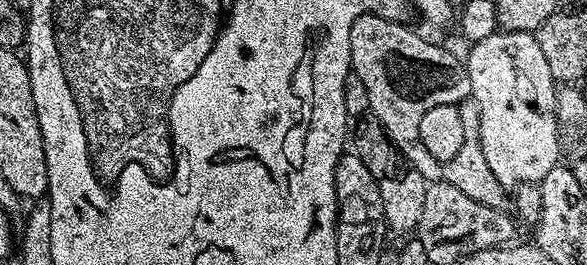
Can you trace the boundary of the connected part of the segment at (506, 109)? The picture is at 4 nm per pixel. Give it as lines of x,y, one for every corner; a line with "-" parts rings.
502,30
488,36
488,40
473,43
469,49
470,55
465,55
464,65
472,84
472,97
478,105
478,131
484,160
488,160
492,176
496,176
504,188
513,188
522,182
541,183
542,178
559,165
558,153
562,146
558,143
556,83
552,72
548,72
548,63
544,60
544,52
540,52
537,37
533,33

